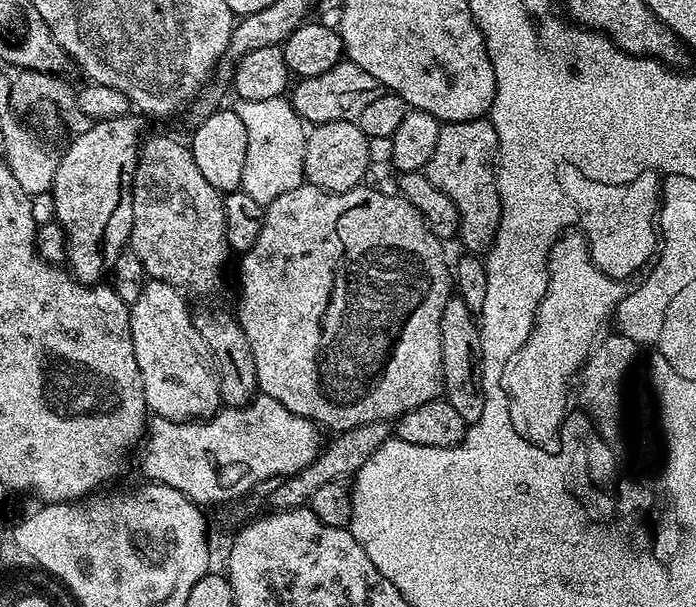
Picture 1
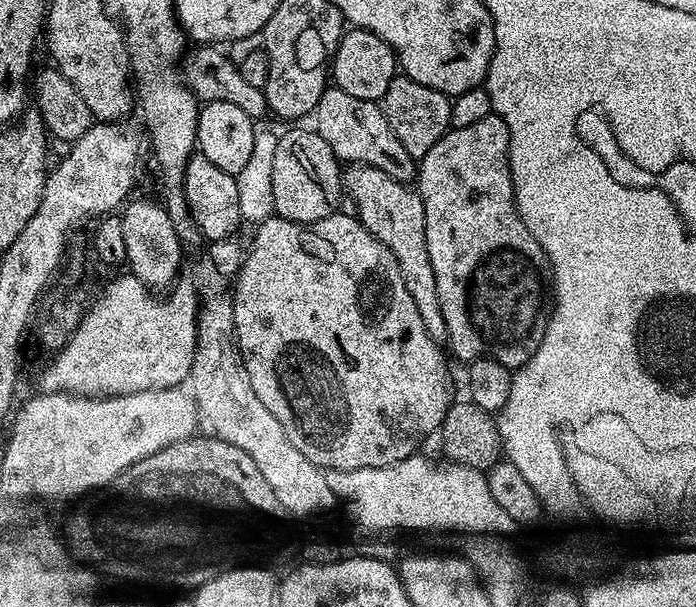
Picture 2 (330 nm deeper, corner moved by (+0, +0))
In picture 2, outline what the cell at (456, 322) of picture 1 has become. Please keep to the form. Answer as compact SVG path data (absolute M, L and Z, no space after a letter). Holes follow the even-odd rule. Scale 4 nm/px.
M365 164L345 167L342 184L347 195L348 192L352 195L356 219L370 230L370 234L374 234L374 238L378 238L378 242L385 244L390 254L394 254L398 270L402 270L402 278L406 282L406 290L410 290L410 298L414 298L414 306L418 306L418 314L422 314L422 322L430 338L438 342L447 341L442 306L438 306L438 286L434 286L434 266L430 266L430 254L426 250L426 210L419 191Z

